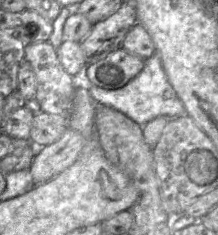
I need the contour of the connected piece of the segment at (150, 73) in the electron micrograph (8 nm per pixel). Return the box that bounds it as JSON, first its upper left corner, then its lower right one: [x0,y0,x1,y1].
[79,53,185,126]

